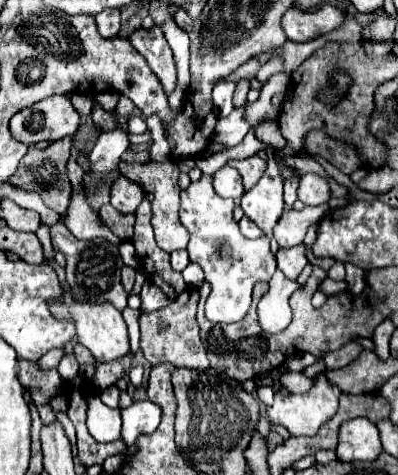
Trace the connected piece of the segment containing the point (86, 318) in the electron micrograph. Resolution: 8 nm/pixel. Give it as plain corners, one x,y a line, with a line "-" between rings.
69,285
63,287
61,297
57,301
47,301
49,311
55,319
73,319
75,331
77,331
77,341
83,343
99,363
115,361
123,355
129,353
129,335
127,335
127,325
121,317
121,311
117,311
111,303
81,303
71,299

